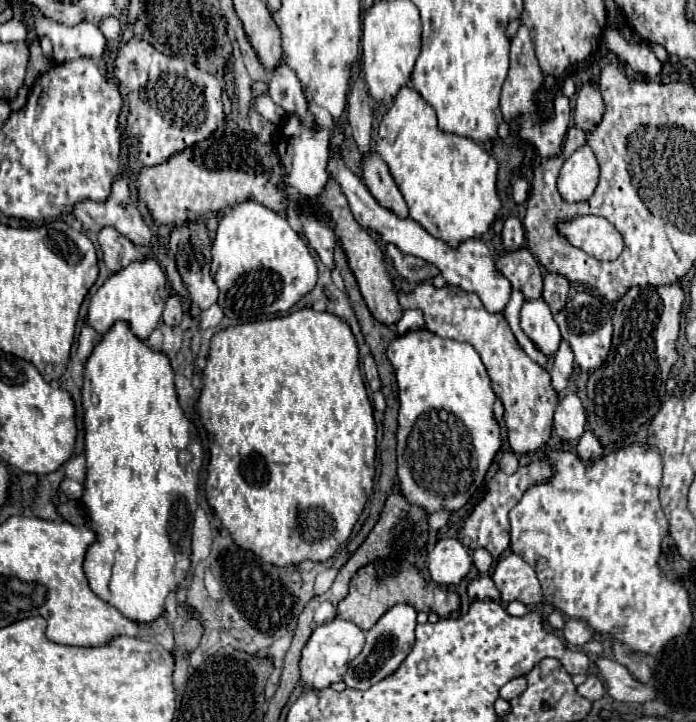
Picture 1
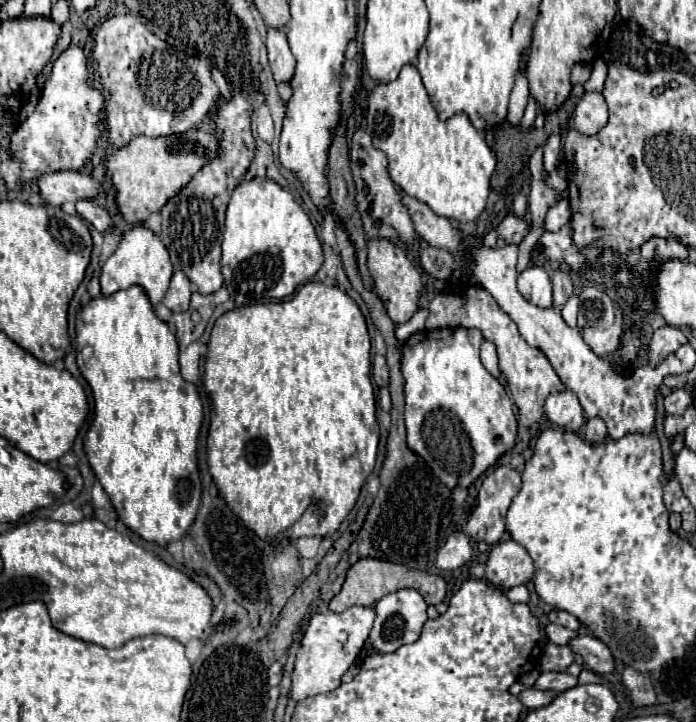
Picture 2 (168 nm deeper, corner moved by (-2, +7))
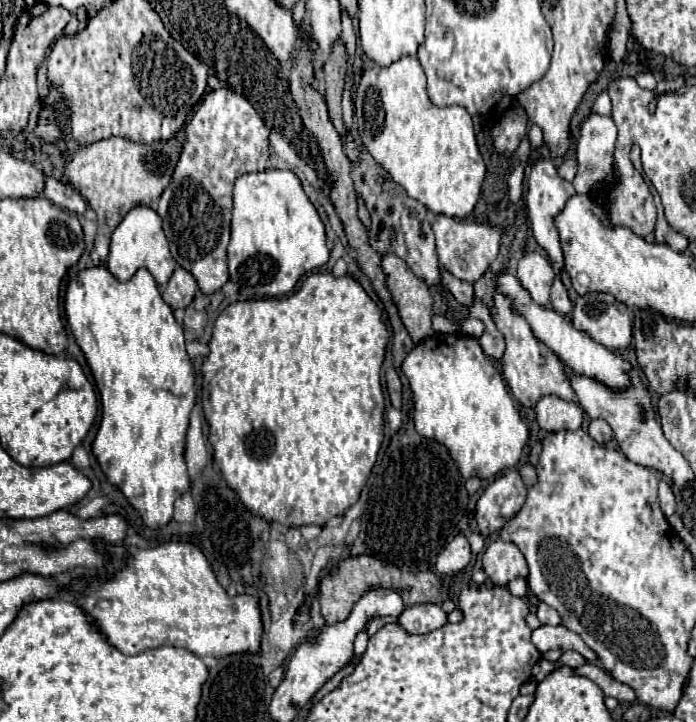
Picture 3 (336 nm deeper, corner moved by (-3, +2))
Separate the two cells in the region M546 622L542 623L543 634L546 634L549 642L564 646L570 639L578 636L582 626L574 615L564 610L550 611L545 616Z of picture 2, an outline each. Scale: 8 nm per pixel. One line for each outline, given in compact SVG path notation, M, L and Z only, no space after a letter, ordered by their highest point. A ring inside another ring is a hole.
M564 610L550 611L547 616L545 616L545 619L551 623L562 625L562 627L568 627L572 632L582 631L582 626L580 622L578 622L578 619L575 619L574 615Z
M549 621L542 623L542 626L543 634L546 634L549 642L555 643L556 645L564 646L568 644L570 639L579 634L579 632L572 632L568 627L562 627L562 625L551 623Z

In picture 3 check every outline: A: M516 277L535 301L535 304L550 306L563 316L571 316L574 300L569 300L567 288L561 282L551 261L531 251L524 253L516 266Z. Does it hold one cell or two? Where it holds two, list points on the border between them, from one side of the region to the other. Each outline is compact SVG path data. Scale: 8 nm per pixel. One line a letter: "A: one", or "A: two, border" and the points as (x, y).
A: two, border (557, 274), (550, 285), (550, 305)

